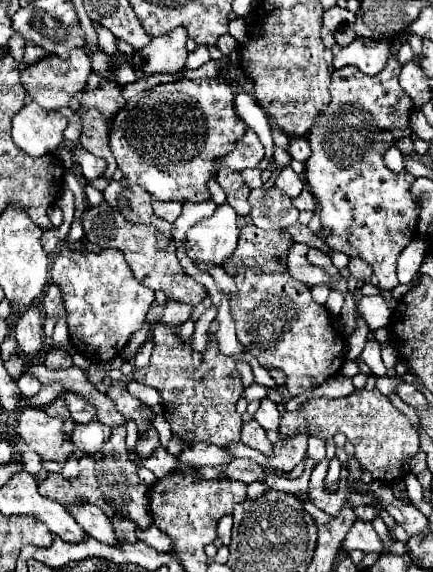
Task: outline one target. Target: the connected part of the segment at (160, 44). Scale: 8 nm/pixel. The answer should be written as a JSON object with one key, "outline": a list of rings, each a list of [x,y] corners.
{"outline":[[[175,28],[163,38],[153,38],[139,54],[133,54],[131,64],[141,74],[159,74],[169,72],[175,74],[185,68],[187,48],[185,48],[187,32],[185,28]]]}

